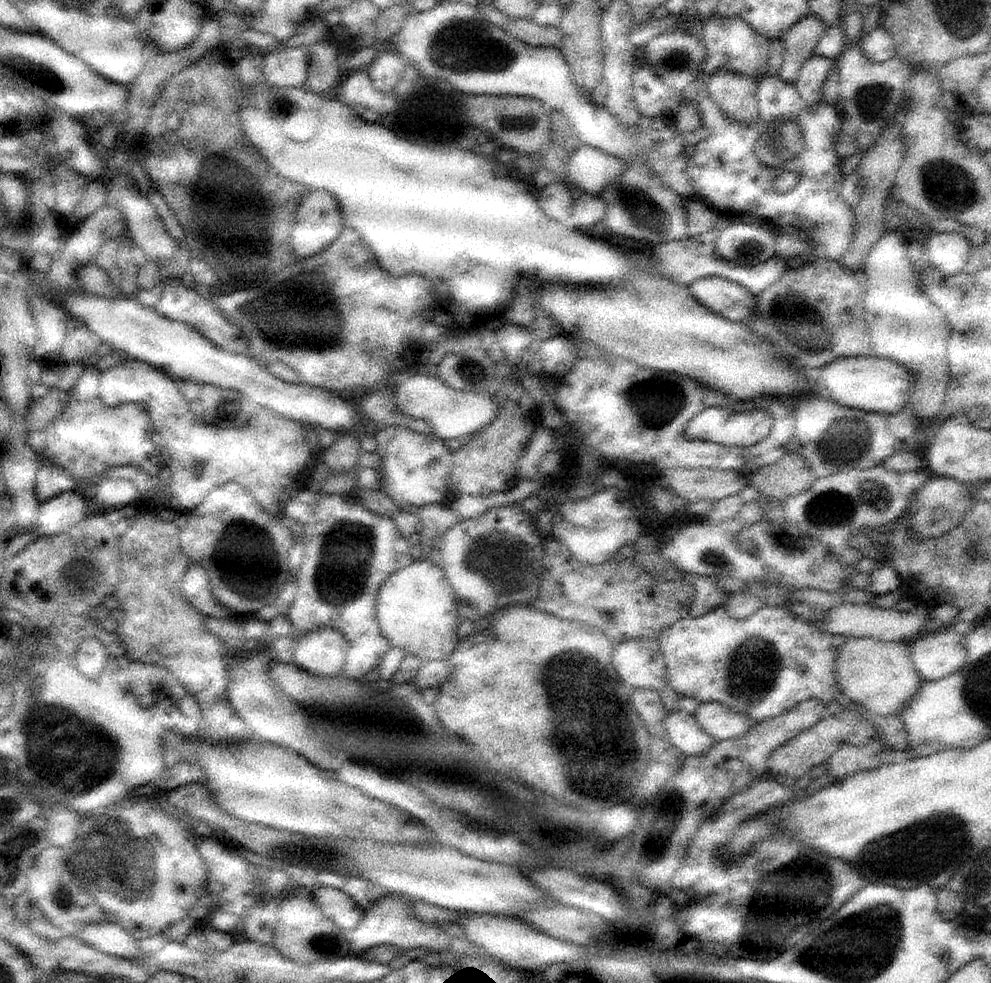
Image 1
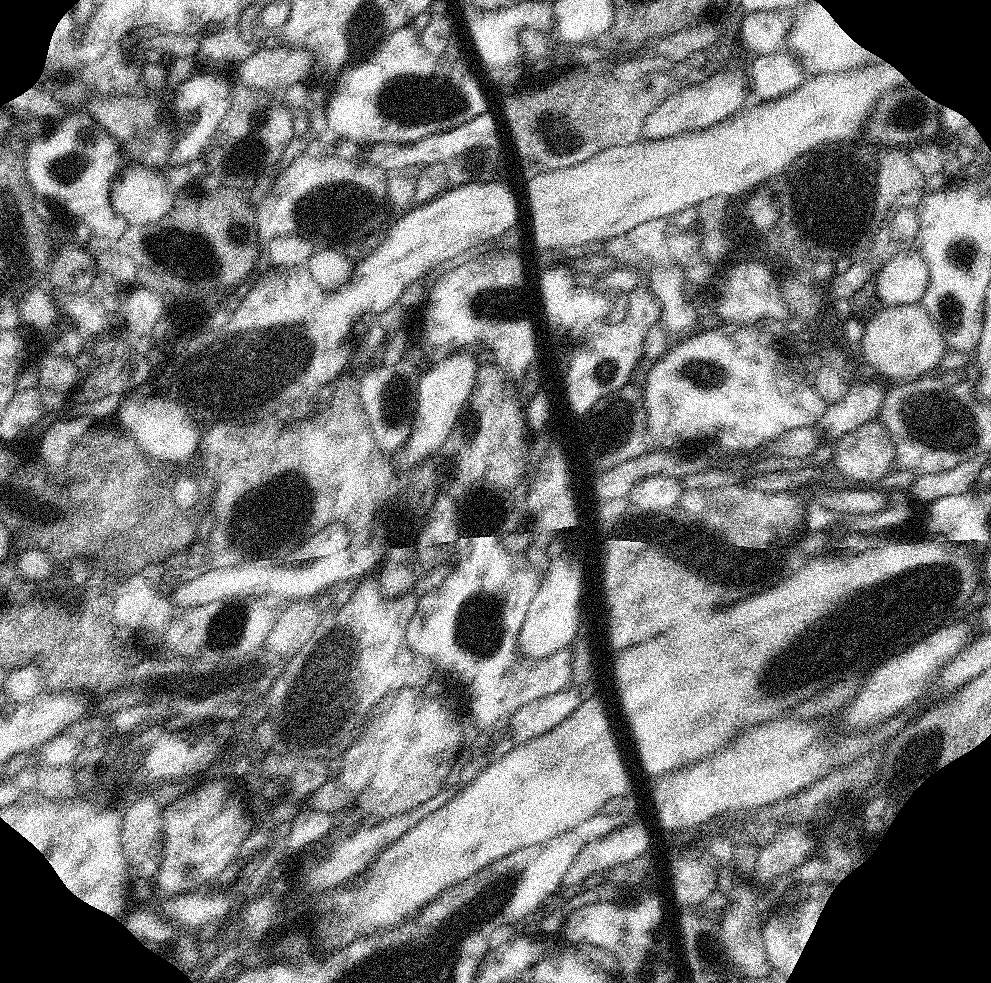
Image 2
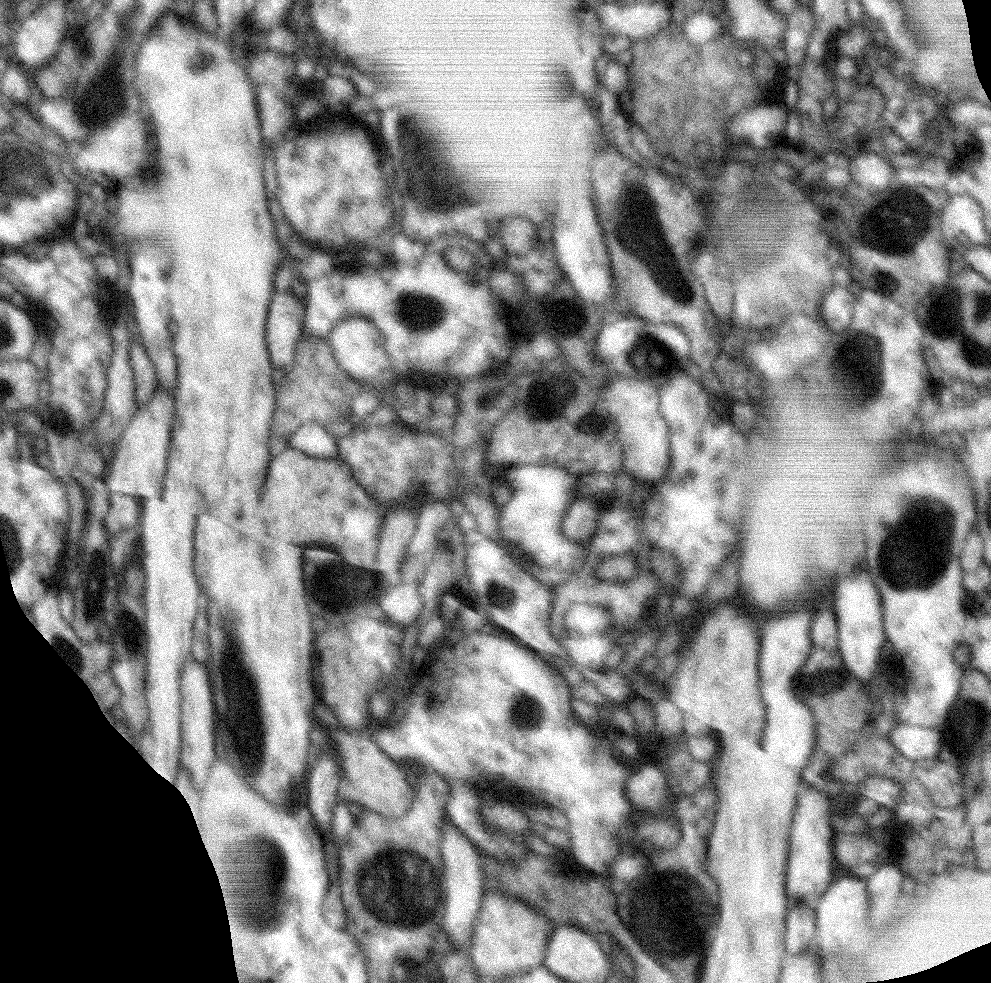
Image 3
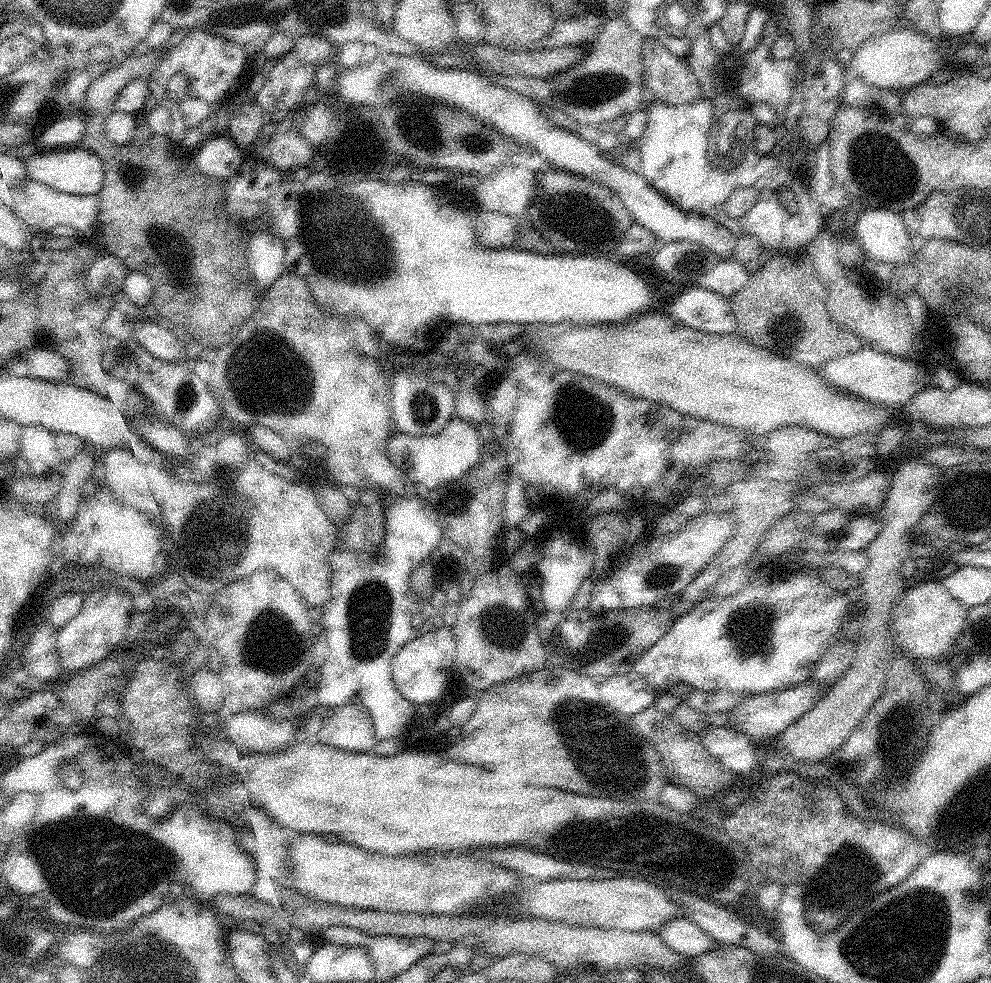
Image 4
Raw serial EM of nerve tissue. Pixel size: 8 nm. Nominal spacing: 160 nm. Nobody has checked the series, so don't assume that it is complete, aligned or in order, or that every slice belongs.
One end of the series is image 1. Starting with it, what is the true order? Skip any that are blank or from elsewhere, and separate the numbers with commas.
1, 4, 2, 3

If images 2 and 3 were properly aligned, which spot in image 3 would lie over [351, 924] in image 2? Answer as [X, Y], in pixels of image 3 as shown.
[193, 103]

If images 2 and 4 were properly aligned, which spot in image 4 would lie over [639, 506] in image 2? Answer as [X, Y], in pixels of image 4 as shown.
[600, 707]

